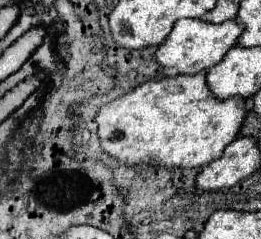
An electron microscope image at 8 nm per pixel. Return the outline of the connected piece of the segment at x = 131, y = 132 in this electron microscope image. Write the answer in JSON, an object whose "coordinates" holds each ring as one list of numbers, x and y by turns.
{"coordinates":[[205,71,197,75,179,75,179,77,165,77,157,81,147,81,125,95,101,105,95,113,97,123,97,135,101,149,115,157,119,163,125,165,153,165,153,167,177,167,177,169,189,169,189,167,205,167,213,159,219,159,225,145,229,145,243,123,245,107,243,99,233,97,219,101,213,97,205,83]]}

